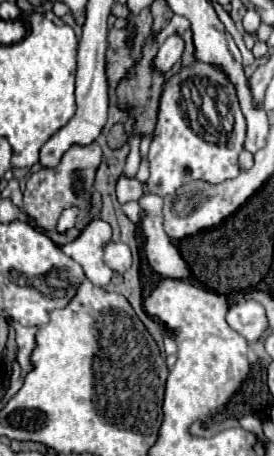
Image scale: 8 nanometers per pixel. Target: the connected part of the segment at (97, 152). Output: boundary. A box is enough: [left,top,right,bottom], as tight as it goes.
[23,142,101,230]

